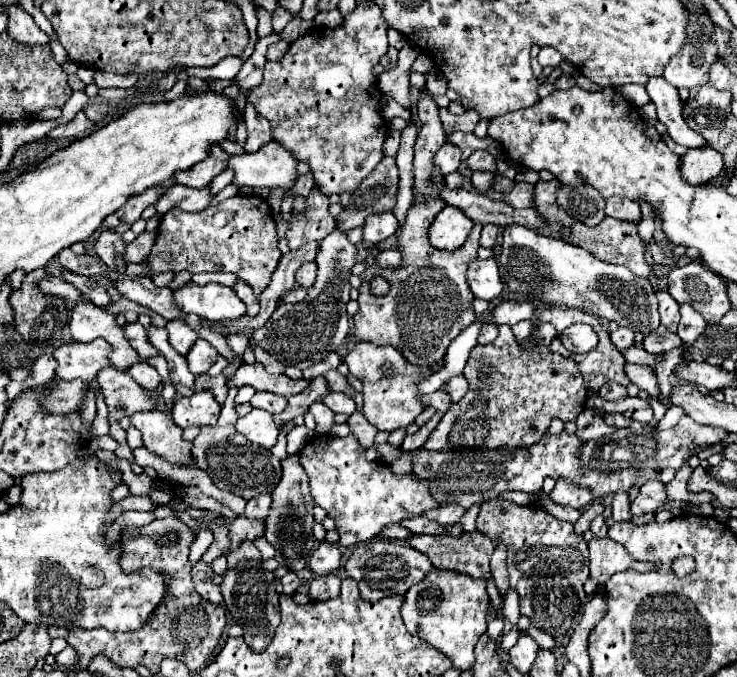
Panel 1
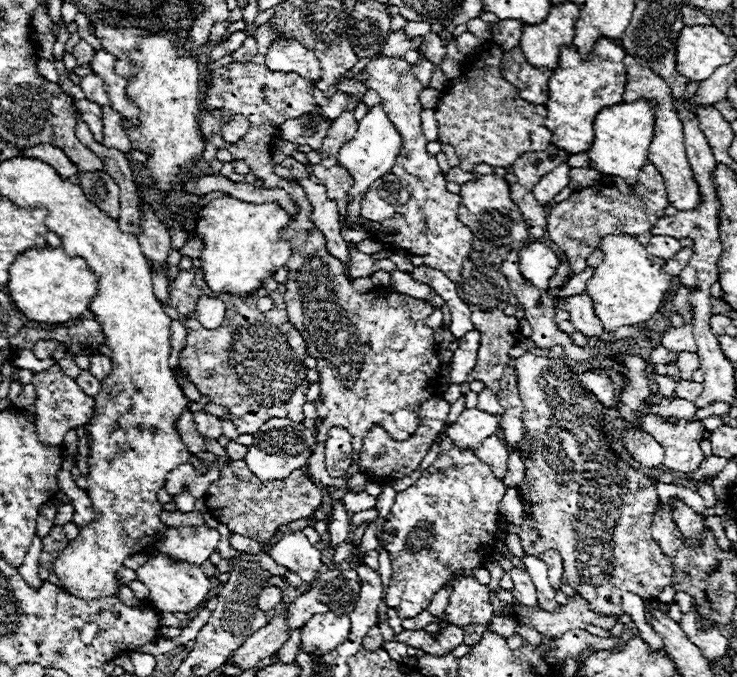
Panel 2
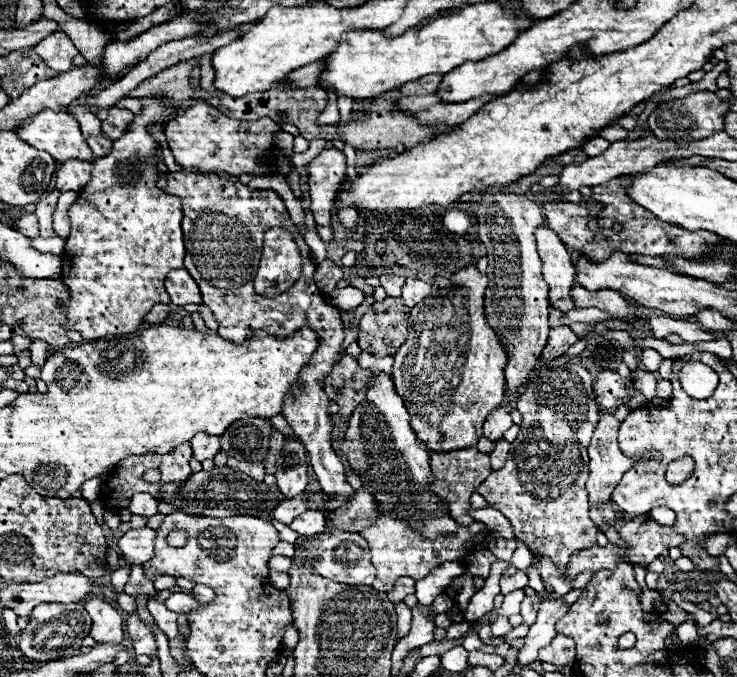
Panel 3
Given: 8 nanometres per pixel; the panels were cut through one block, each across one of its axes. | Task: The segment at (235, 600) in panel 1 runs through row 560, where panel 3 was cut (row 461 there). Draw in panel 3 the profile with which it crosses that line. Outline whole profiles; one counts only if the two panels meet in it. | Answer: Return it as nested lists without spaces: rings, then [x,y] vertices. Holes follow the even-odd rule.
[[[260,418],[238,420],[220,436],[222,450],[238,460],[262,462],[270,448],[268,440],[274,432],[276,428],[268,420]]]

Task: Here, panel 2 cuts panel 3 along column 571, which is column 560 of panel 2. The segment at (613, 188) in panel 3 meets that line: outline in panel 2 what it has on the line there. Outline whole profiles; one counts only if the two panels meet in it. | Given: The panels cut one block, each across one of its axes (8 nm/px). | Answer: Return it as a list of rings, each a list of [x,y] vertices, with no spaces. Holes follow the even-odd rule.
[[[648,164],[638,175],[632,194],[622,194],[616,186],[590,186],[570,194],[570,198],[558,202],[548,210],[548,234],[550,240],[564,252],[571,262],[574,274],[587,267],[590,254],[600,246],[602,238],[608,234],[644,234],[648,232],[660,216],[664,216],[664,208],[668,206],[668,196],[664,188],[664,180],[652,164]]]

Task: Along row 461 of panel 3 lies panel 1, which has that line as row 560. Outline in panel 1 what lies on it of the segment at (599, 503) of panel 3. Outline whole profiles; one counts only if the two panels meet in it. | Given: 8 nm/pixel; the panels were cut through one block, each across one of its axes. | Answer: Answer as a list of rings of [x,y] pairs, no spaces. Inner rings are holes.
[[[592,538],[588,542],[588,550],[590,550],[590,578],[596,578],[600,584],[604,584],[612,574],[622,572],[626,568],[645,573],[660,566],[660,563],[633,560],[624,550],[624,546],[616,544],[610,538]]]

